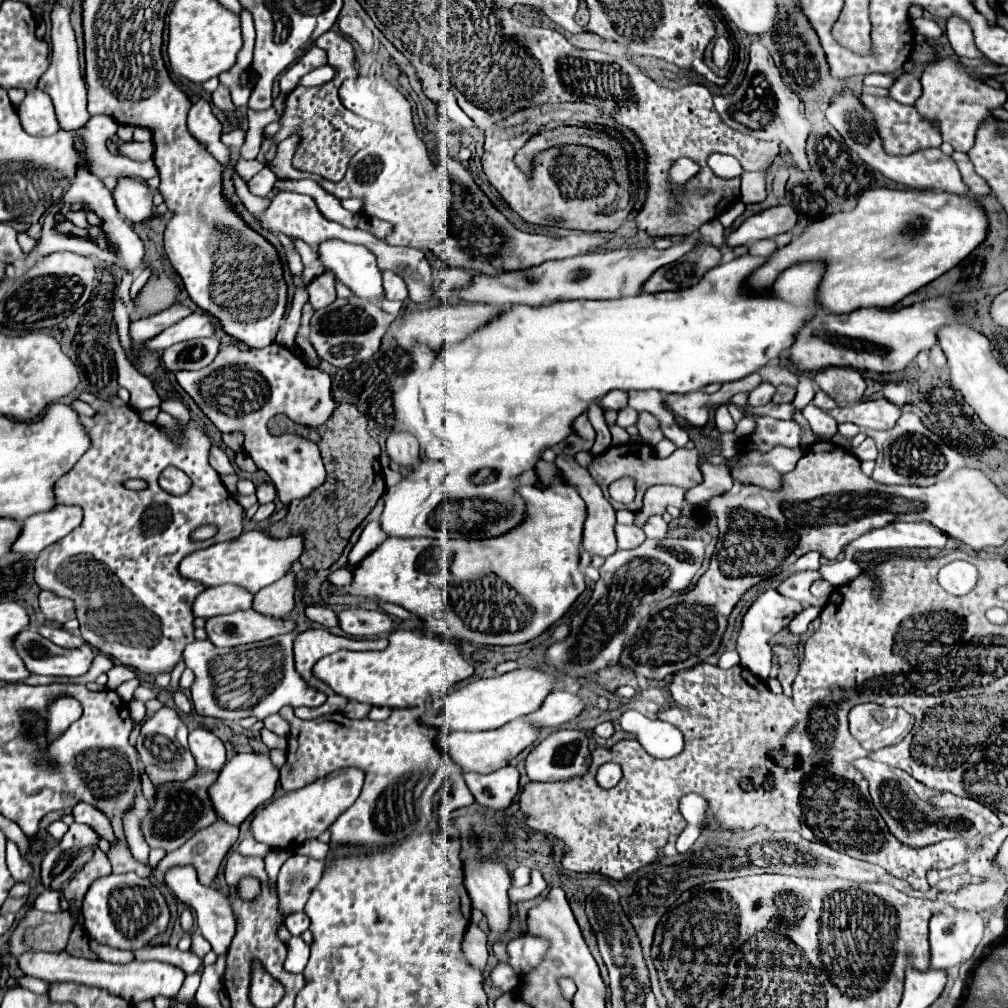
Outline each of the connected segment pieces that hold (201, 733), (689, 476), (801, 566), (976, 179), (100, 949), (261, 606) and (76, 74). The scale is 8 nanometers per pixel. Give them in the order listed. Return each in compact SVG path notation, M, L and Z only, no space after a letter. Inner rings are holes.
M196 728L190 732L188 742L200 770L220 772L220 768L226 762L226 748L216 734L212 734L206 728Z
M628 442L622 446L610 446L604 454L594 456L592 462L588 464L588 470L592 474L592 478L624 478L624 476L632 476L636 480L636 498L630 504L618 504L612 502L616 510L626 508L630 512L638 512L642 508L642 496L650 486L656 484L672 484L672 486L682 486L682 488L692 488L698 486L702 482L702 472L698 468L700 456L698 450L686 450L686 448L678 448L672 456L668 458L658 458L654 454L654 450L644 444L644 442Z
M808 552L794 564L794 570L818 570L818 568L820 568L820 554L818 552Z
M954 152L952 158L954 158L954 162L958 164L958 170L960 170L960 174L962 174L962 180L964 180L964 184L970 188L970 194L974 194L974 196L978 196L978 198L988 196L988 194L990 194L990 188L988 188L988 184L974 172L974 166L972 166L968 154Z
M91 938L88 939L90 949L101 959L106 962L115 964L127 964L134 960L134 954L130 951L118 950L98 944Z
M286 574L278 582L256 592L254 610L274 618L284 618L294 608L294 592L296 592L296 574Z
M60 4L52 10L52 64L46 70L46 74L40 78L38 88L46 90L46 94L52 98L56 118L58 118L62 130L74 132L90 120L90 114L86 110L86 82L80 74L76 36L74 36L74 30L70 26L68 12Z

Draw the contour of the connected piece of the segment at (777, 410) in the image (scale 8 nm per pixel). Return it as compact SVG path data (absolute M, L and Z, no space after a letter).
M766 404L766 406L760 406L760 408L748 408L746 414L754 414L754 416L772 416L772 418L780 418L780 420L792 420L794 418L794 404Z

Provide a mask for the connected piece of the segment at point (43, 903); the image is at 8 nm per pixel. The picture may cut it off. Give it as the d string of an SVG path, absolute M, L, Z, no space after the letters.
M44 890L44 892L34 900L32 906L34 906L34 910L42 910L42 912L56 912L56 910L58 910L58 894Z

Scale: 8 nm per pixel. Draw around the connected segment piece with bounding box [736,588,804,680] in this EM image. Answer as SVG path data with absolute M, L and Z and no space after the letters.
M768 588L764 594L760 594L756 598L756 602L748 608L744 620L742 620L742 630L738 634L738 644L736 650L742 658L742 666L748 668L754 676L758 676L760 680L768 680L770 674L770 660L772 660L772 650L768 640L778 634L782 628L788 628L788 624L794 620L794 616L798 616L804 610L802 604L798 604L796 600L788 600L784 598L778 590Z

